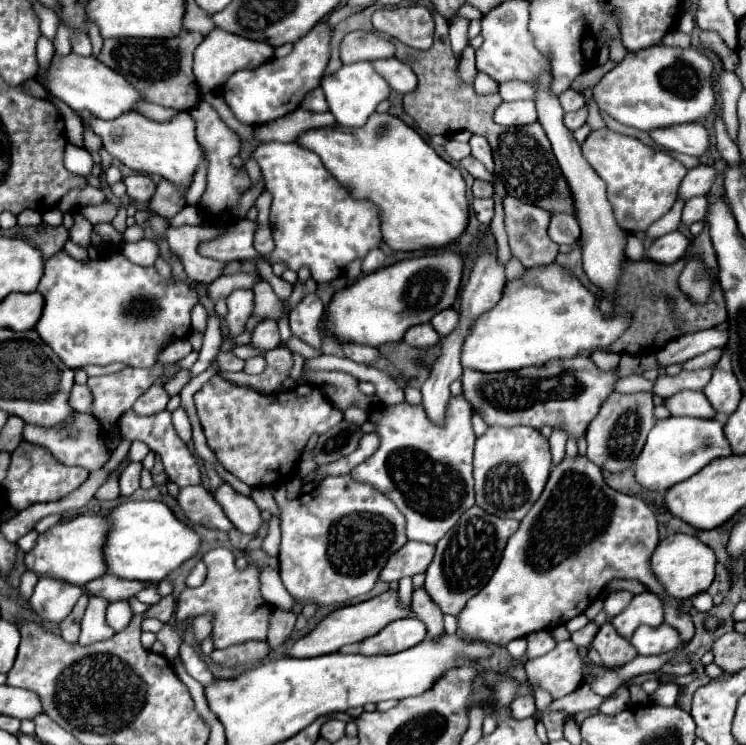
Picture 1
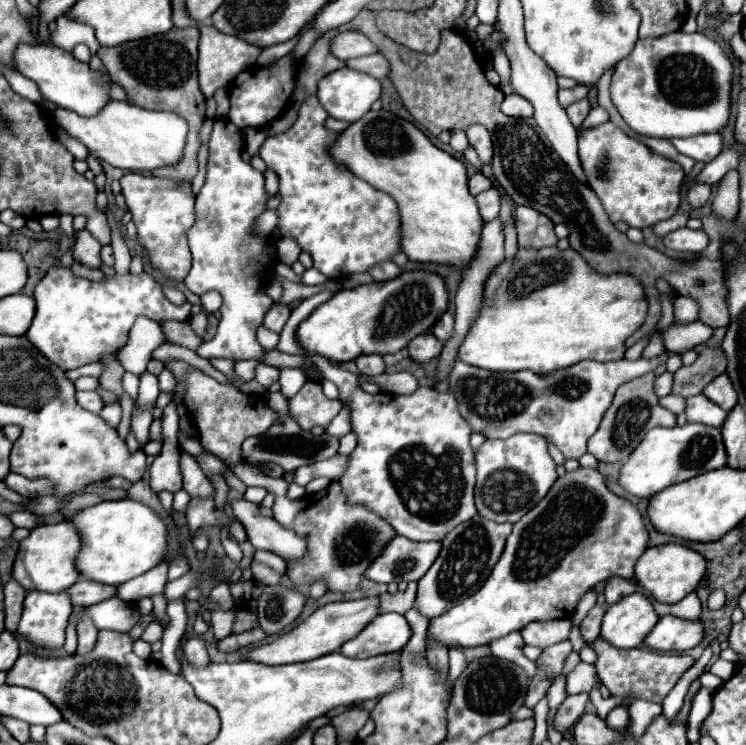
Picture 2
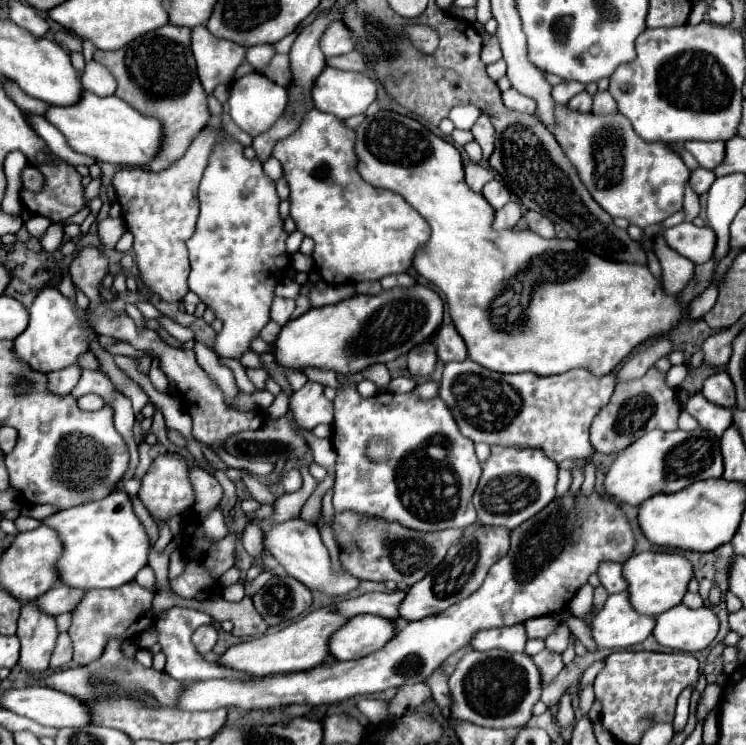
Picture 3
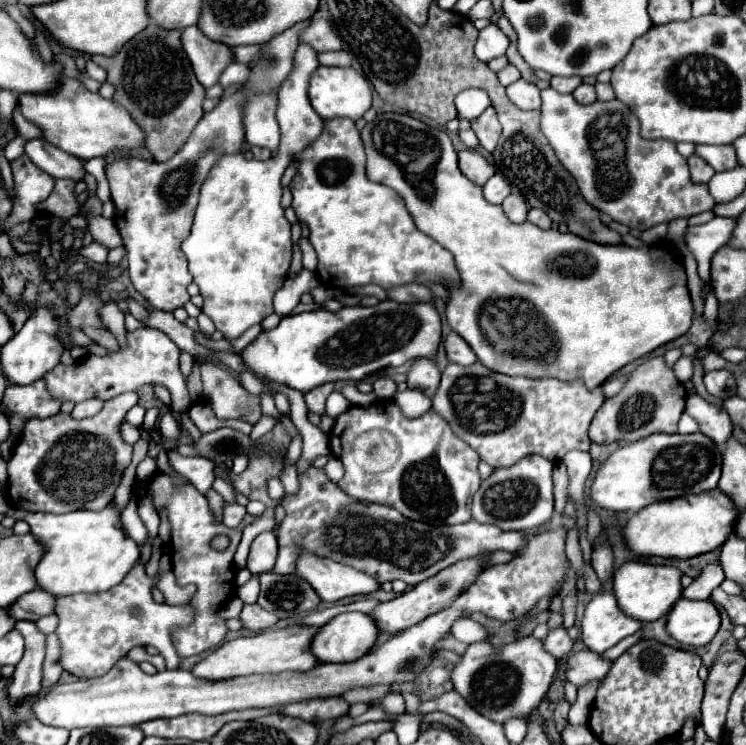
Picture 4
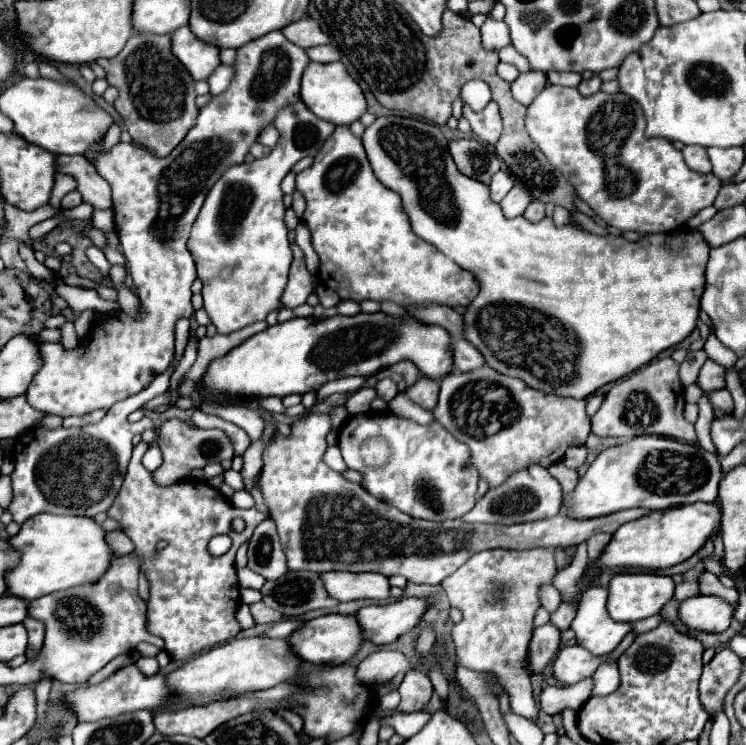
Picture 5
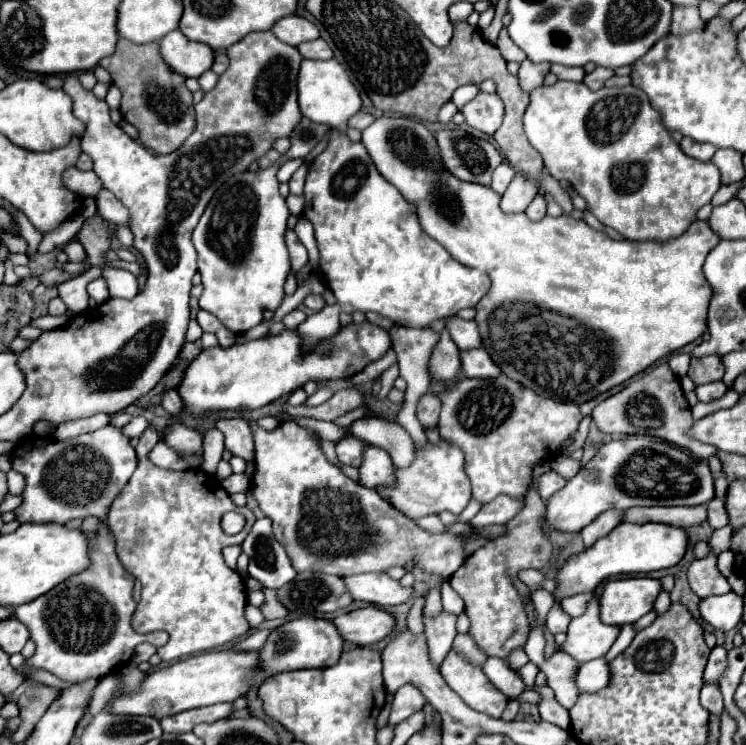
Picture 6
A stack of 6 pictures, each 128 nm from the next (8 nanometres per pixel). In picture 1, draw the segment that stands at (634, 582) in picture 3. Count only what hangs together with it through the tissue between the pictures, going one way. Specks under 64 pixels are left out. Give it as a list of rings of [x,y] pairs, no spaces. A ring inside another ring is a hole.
[[[674,534],[662,540],[652,556],[652,570],[656,578],[664,584],[666,592],[670,596],[676,596],[680,600],[692,598],[700,592],[706,592],[708,586],[714,580],[714,568],[716,568],[716,556],[710,546],[700,542],[696,536],[688,534]]]

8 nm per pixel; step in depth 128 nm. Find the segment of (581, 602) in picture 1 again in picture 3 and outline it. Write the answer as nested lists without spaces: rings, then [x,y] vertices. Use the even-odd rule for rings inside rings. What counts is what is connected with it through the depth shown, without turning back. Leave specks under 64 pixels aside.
[[[568,490],[556,496],[548,508],[542,508],[532,520],[520,524],[510,532],[512,546],[508,554],[498,560],[484,584],[460,604],[452,604],[440,614],[418,622],[408,622],[382,650],[336,664],[320,664],[310,672],[294,672],[280,678],[260,678],[250,682],[206,680],[186,684],[178,700],[182,710],[216,710],[226,706],[240,708],[268,708],[276,704],[334,704],[362,694],[398,688],[402,684],[424,682],[450,654],[470,646],[470,640],[486,628],[514,626],[536,616],[558,614],[568,608],[574,594],[598,572],[602,562],[624,564],[634,552],[634,532],[624,510],[592,490],[588,496]]]

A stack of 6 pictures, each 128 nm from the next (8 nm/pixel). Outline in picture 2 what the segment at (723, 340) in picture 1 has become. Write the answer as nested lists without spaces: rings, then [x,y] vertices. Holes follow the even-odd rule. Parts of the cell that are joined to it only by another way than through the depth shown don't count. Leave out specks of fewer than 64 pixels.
[[[664,352],[656,358],[638,358],[634,362],[630,362],[630,360],[614,360],[614,362],[582,360],[580,364],[574,364],[570,368],[560,368],[556,372],[550,372],[548,376],[536,376],[534,372],[528,372],[528,370],[488,372],[488,370],[474,368],[470,364],[456,360],[448,382],[450,382],[450,392],[458,400],[460,414],[468,420],[472,430],[482,432],[486,438],[510,438],[518,432],[534,432],[534,434],[552,438],[552,442],[560,448],[560,452],[566,458],[580,458],[586,452],[588,438],[596,432],[604,412],[612,404],[616,388],[628,380],[634,380],[638,376],[654,372],[660,364],[666,364],[666,360],[668,360],[668,352]]]

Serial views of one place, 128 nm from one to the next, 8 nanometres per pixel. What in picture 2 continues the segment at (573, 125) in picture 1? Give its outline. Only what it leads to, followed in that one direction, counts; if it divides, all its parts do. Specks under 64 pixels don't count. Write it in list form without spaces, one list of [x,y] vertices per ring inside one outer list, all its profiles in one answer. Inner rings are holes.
[[[580,100],[580,102],[576,102],[576,104],[572,104],[572,106],[568,106],[566,108],[566,112],[568,112],[568,118],[570,118],[570,122],[576,126],[576,128],[580,128],[580,124],[584,122],[584,118],[588,116],[588,112],[590,112],[590,102],[588,100]]]

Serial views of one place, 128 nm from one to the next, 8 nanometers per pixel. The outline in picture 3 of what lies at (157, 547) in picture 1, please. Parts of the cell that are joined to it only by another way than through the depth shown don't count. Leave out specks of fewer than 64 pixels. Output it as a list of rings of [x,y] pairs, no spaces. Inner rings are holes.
[[[124,491],[108,494],[104,500],[60,510],[42,522],[54,528],[64,544],[64,554],[56,570],[60,580],[72,588],[118,588],[132,582],[138,570],[148,564],[150,538]]]

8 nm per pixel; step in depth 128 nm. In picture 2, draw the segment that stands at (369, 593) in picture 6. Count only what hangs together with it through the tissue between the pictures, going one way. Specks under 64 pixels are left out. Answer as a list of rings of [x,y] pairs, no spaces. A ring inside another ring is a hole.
[[[232,500],[230,502],[232,506],[232,514],[234,518],[244,526],[246,530],[246,536],[248,536],[248,542],[254,544],[254,548],[264,548],[264,550],[272,550],[276,554],[280,554],[284,560],[292,560],[292,558],[302,558],[304,552],[306,552],[306,540],[302,536],[298,536],[296,532],[292,530],[286,530],[284,526],[280,526],[274,518],[266,518],[260,514],[258,510],[258,504],[252,504],[248,500]]]

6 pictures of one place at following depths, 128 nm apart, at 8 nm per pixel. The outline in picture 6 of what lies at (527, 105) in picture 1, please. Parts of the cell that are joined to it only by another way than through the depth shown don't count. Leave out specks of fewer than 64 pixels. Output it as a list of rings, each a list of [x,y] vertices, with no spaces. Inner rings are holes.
[[[524,60],[522,66],[520,66],[520,72],[518,72],[518,82],[520,82],[520,88],[524,92],[532,92],[536,88],[542,86],[546,74],[548,74],[550,66],[544,62],[544,64],[534,64],[530,60]]]

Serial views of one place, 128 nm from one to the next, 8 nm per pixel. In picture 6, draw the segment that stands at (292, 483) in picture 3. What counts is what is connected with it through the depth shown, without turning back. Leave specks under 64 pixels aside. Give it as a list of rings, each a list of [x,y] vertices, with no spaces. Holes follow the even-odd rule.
[[[150,426],[142,436],[136,446],[138,454],[138,468],[128,480],[128,484],[122,488],[122,492],[116,496],[112,502],[106,524],[112,530],[116,538],[116,554],[122,562],[122,566],[142,582],[142,598],[138,602],[138,608],[132,618],[132,626],[136,632],[146,634],[146,632],[156,632],[156,630],[166,630],[170,634],[170,640],[164,648],[158,648],[158,656],[166,662],[188,656],[188,654],[198,654],[204,650],[220,648],[242,634],[248,632],[248,622],[244,618],[244,606],[246,606],[246,586],[242,576],[238,572],[230,570],[224,562],[222,548],[224,546],[234,546],[242,544],[244,538],[248,536],[252,524],[256,522],[256,516],[246,508],[238,508],[232,504],[228,492],[220,486],[218,478],[212,474],[206,474],[202,470],[184,470],[184,472],[172,472],[172,470],[162,470],[150,464],[148,452],[154,448],[154,444],[160,440],[158,432]],[[234,510],[246,518],[246,526],[240,534],[228,536],[220,528],[220,520],[226,512]]]

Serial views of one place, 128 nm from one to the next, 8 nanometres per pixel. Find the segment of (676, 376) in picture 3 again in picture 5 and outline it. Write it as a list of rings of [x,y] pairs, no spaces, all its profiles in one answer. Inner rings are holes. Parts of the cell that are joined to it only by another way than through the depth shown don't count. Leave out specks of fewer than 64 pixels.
[[[696,350],[696,352],[688,352],[686,360],[680,364],[680,380],[684,386],[690,386],[696,382],[698,372],[702,368],[706,360],[706,352],[704,350]]]

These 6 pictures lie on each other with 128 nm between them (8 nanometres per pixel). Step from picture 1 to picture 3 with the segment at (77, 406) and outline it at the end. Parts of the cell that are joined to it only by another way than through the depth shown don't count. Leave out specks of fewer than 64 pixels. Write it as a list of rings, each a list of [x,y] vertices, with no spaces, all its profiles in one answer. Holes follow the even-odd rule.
[[[86,394],[82,398],[78,398],[78,408],[80,410],[100,410],[104,406],[104,400],[96,394]]]

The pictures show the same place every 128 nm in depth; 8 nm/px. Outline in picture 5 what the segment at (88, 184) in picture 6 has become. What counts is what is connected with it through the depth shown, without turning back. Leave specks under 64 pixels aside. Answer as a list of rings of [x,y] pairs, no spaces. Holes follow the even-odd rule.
[[[56,174],[56,184],[54,184],[54,190],[52,190],[52,196],[50,196],[50,206],[60,208],[60,200],[74,188],[76,188],[76,180],[72,180],[72,176]]]

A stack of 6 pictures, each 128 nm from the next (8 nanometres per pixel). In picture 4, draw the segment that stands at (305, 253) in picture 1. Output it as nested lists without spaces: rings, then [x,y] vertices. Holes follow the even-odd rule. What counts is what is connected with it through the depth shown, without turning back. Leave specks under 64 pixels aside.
[[[324,120],[322,134],[312,144],[308,144],[304,152],[296,154],[294,162],[298,164],[298,170],[290,182],[292,196],[296,198],[296,202],[292,200],[292,208],[298,220],[310,228],[310,244],[318,254],[318,274],[322,274],[324,284],[346,284],[346,288],[352,288],[374,282],[382,288],[392,288],[408,282],[438,284],[442,280],[454,282],[458,278],[452,254],[416,228],[410,212],[404,206],[404,200],[392,192],[392,188],[370,182],[366,178],[366,154],[362,148],[360,132],[352,120]]]

